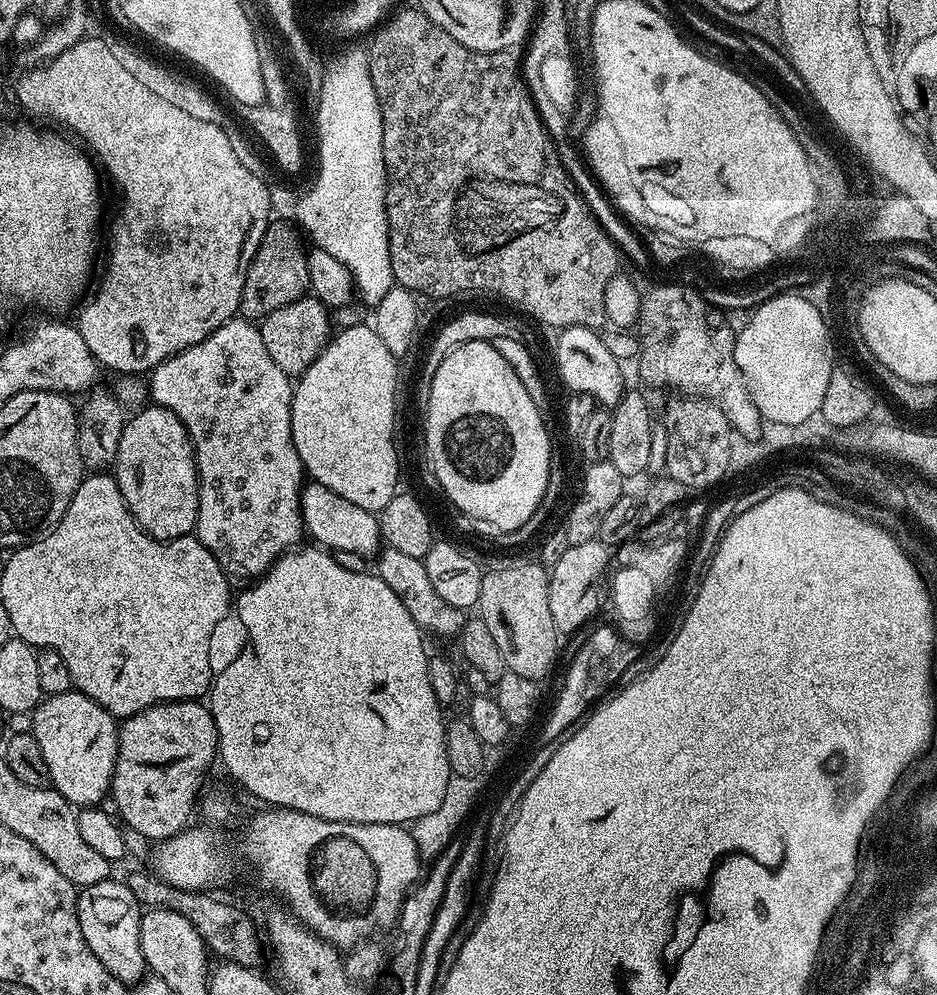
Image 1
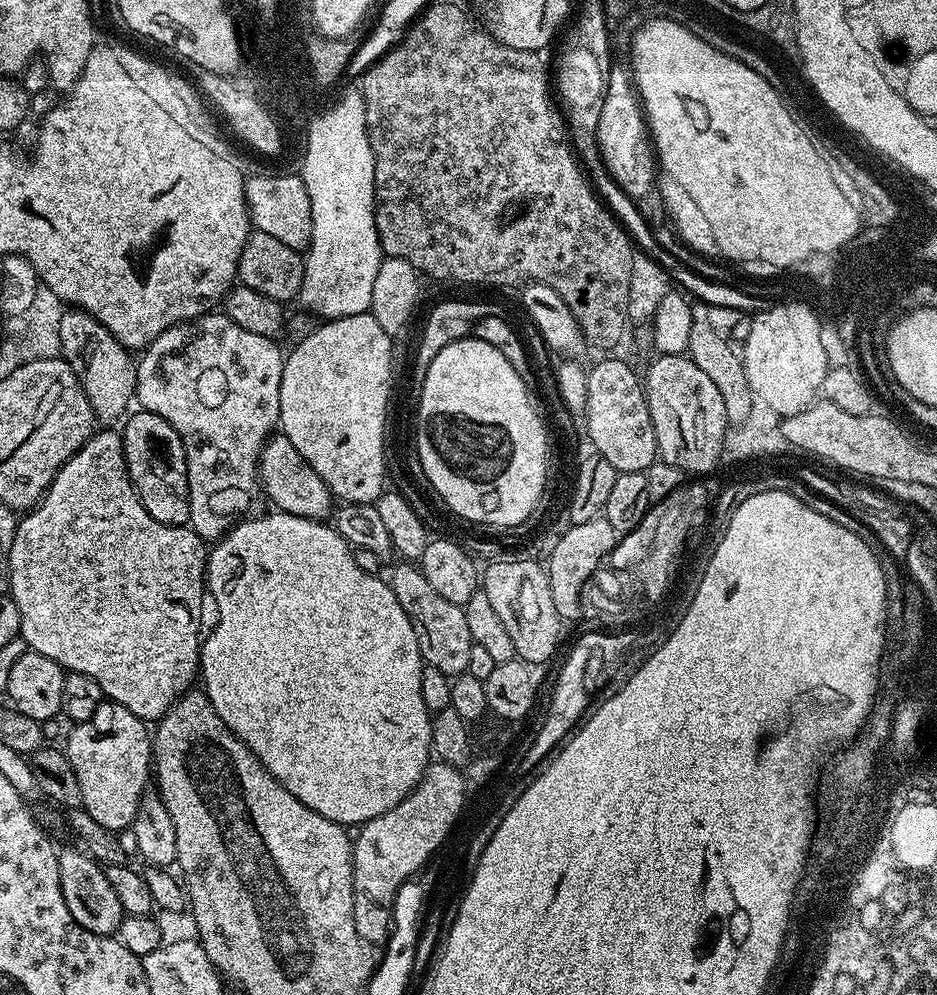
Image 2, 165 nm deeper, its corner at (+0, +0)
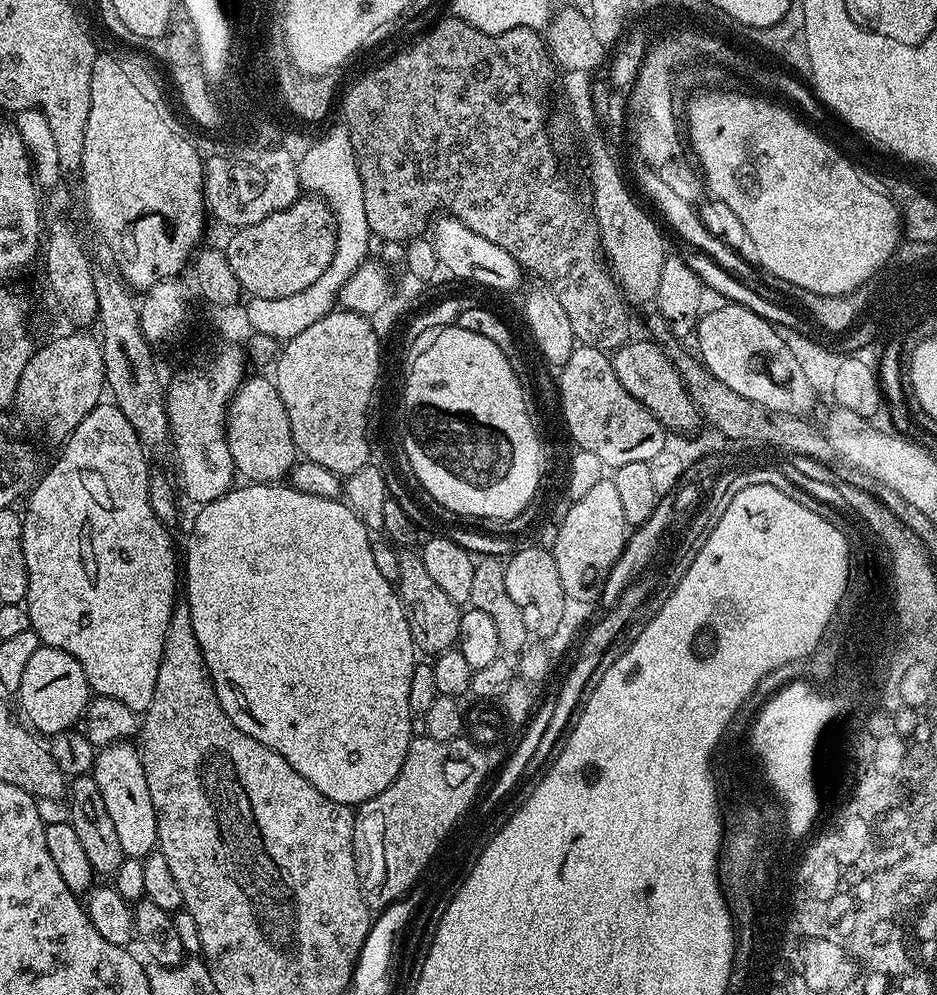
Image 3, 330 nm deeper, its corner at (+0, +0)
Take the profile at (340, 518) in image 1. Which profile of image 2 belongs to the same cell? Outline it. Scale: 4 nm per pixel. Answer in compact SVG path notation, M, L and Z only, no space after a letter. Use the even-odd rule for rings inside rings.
M283 434L273 435L264 449L260 452L260 467L258 469L258 479L263 495L269 496L273 500L275 507L286 514L294 514L298 518L310 518L321 522L327 521L334 512L334 497L332 491L318 478L318 474L294 450L294 442L286 438Z

